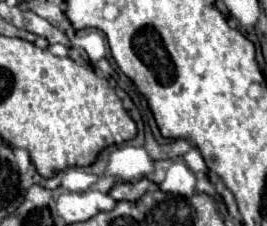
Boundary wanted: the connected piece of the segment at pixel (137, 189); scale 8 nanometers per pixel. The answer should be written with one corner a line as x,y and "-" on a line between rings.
142,178
138,182
118,182
114,184
114,188
110,190
110,196
114,200
128,200
128,202
136,202
140,196
144,196
148,190
152,190
154,184
148,178

